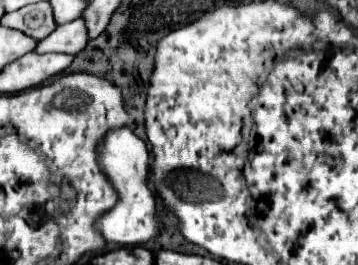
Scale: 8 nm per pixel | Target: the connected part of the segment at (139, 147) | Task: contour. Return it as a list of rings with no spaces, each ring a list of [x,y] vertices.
[[[128,127],[110,129],[108,135],[104,135],[98,141],[96,147],[98,165],[102,173],[108,177],[112,187],[116,189],[116,205],[102,213],[94,221],[94,229],[108,241],[118,245],[140,245],[148,239],[152,239],[156,233],[160,233],[160,223],[156,217],[156,201],[152,191],[146,185],[146,173],[148,173],[148,149],[146,143],[136,137]]]

